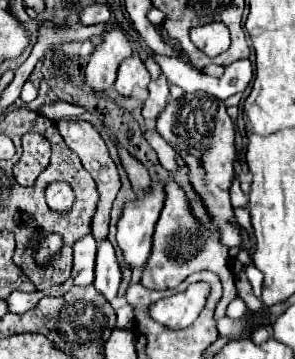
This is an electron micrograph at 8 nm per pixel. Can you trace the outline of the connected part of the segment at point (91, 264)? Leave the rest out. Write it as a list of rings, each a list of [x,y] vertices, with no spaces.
[[[91,235],[83,237],[73,246],[74,263],[72,274],[63,285],[53,287],[53,297],[61,297],[67,293],[73,285],[91,285],[93,283],[93,269],[95,269],[95,255],[97,255],[97,243]]]

